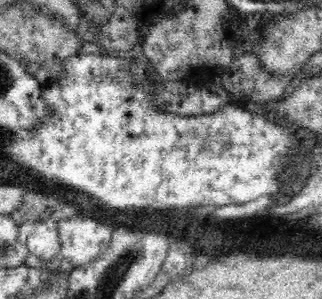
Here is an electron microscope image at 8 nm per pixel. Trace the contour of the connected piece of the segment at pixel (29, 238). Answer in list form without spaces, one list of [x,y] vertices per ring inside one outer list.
[[[43,221],[26,222],[19,227],[17,241],[28,247],[32,255],[50,261],[61,251],[57,228],[48,227]]]

